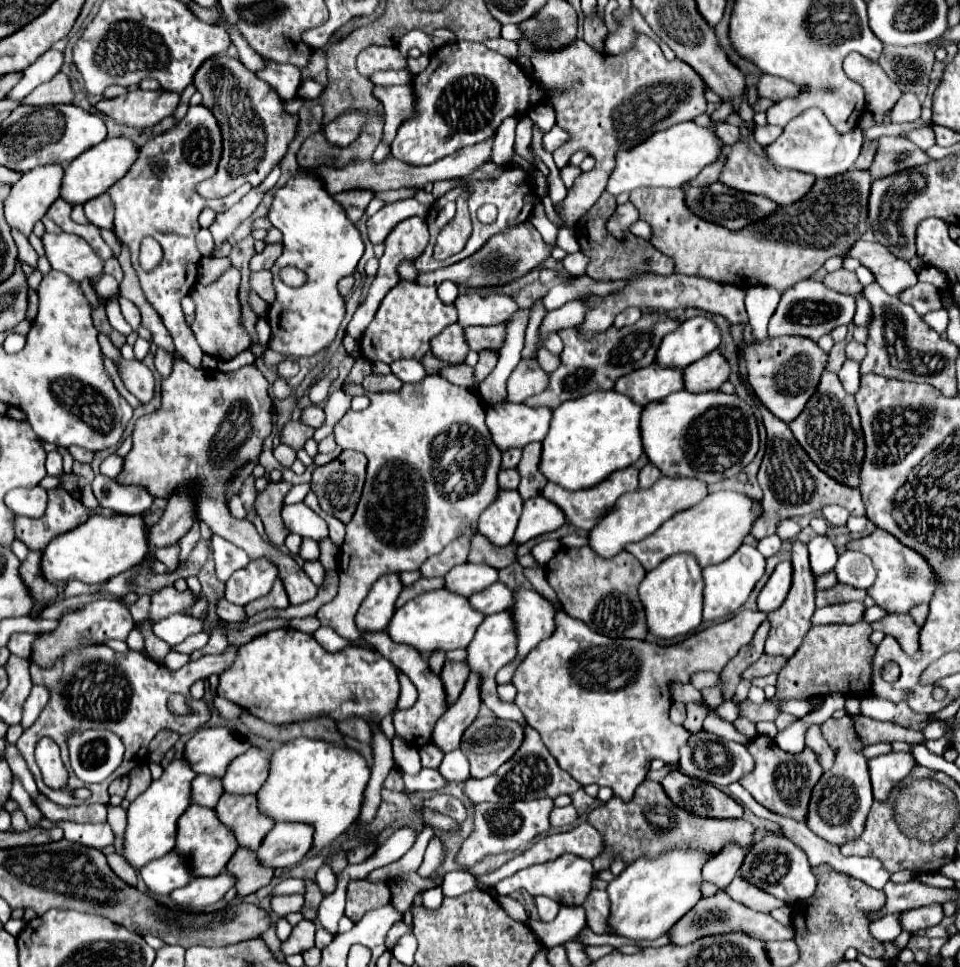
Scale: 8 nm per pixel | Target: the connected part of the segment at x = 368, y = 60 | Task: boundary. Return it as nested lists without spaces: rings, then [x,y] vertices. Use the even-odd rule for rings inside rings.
[[[370,45],[358,55],[358,71],[364,77],[370,77],[378,69],[404,69],[406,57],[398,51],[398,47],[382,47]]]

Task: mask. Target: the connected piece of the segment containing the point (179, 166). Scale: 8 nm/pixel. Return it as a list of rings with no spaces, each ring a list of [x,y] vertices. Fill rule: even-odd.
[[[202,105],[190,107],[188,115],[176,127],[150,139],[146,145],[140,147],[138,159],[132,163],[128,173],[120,181],[116,181],[108,191],[116,209],[114,233],[130,249],[130,261],[140,279],[144,297],[162,317],[166,329],[174,339],[176,351],[182,353],[182,357],[192,367],[202,367],[204,353],[196,343],[192,329],[184,321],[180,299],[190,293],[198,275],[200,257],[196,251],[195,237],[200,230],[198,222],[200,211],[204,207],[218,207],[218,213],[228,211],[252,189],[252,185],[242,185],[238,191],[218,199],[202,199],[196,193],[196,183],[216,173],[220,153],[222,153],[222,135],[214,115]],[[148,235],[154,237],[164,251],[162,263],[152,273],[142,271],[138,265],[138,247],[140,241]]]

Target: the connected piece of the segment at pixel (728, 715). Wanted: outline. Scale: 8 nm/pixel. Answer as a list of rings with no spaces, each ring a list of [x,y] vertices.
[[[724,701],[722,705],[718,705],[716,707],[716,715],[720,717],[720,719],[726,719],[726,721],[736,721],[738,719],[738,707],[736,707],[736,703],[732,703],[732,701]]]

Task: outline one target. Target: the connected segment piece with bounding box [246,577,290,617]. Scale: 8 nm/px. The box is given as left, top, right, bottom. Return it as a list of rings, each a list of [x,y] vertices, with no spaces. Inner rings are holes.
[[[278,577],[272,591],[266,595],[266,597],[260,597],[258,601],[252,601],[250,605],[246,605],[246,613],[248,617],[254,615],[256,611],[262,611],[262,609],[268,609],[268,607],[288,607],[288,595],[286,595],[286,589],[282,585],[282,579]]]

